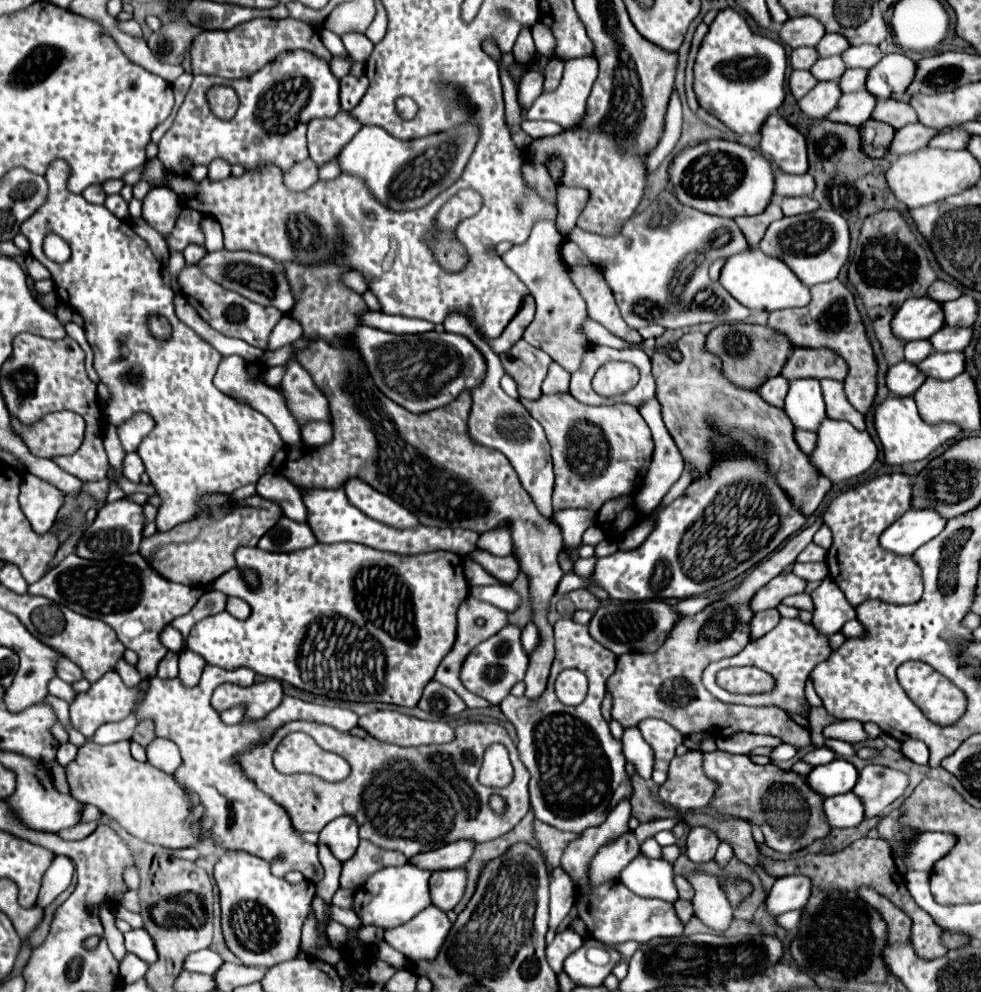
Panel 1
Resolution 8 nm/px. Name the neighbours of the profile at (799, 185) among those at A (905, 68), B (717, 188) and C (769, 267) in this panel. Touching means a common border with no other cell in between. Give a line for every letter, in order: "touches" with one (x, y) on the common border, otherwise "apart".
A: apart
B: touches (774, 186)
C: apart

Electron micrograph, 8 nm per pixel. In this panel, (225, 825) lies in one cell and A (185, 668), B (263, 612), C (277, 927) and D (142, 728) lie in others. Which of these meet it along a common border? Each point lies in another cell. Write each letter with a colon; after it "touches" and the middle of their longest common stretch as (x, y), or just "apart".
A: touches (192, 684)
B: touches (233, 669)
C: touches (248, 852)
D: touches (153, 722)

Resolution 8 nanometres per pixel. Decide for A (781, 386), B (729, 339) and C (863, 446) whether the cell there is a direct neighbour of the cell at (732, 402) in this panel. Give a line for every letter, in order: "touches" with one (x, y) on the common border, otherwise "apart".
A: touches (767, 400)
B: touches (723, 369)
C: touches (819, 471)

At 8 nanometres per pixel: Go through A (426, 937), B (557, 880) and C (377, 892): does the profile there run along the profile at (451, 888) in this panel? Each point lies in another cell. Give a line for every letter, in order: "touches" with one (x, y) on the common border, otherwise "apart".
A: touches (439, 908)
B: apart
C: touches (429, 889)

